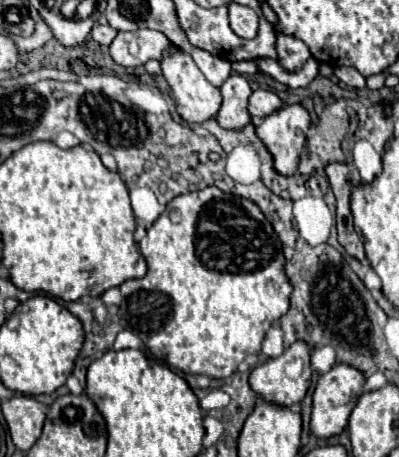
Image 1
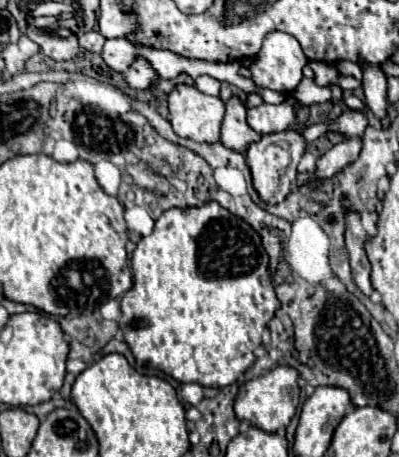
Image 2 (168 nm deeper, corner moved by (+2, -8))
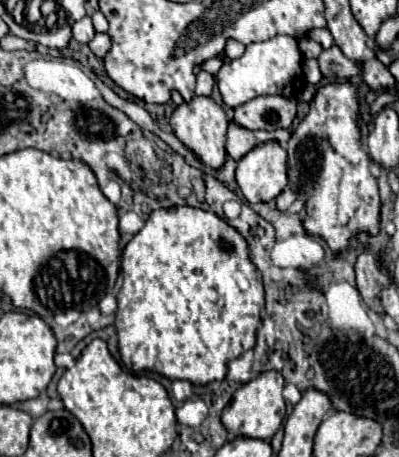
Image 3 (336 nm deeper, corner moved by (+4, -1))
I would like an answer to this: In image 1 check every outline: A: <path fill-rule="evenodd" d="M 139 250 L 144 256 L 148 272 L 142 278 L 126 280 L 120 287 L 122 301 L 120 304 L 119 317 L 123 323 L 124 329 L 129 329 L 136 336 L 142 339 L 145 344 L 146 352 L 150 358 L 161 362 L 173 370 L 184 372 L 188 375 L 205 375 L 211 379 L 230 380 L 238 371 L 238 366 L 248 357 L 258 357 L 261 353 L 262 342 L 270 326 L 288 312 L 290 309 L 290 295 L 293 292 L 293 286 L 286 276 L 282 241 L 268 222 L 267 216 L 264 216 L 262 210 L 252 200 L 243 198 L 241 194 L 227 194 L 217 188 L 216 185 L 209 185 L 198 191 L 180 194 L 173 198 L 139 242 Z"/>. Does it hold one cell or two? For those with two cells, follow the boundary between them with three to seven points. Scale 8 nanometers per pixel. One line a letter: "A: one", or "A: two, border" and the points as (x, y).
A: one

